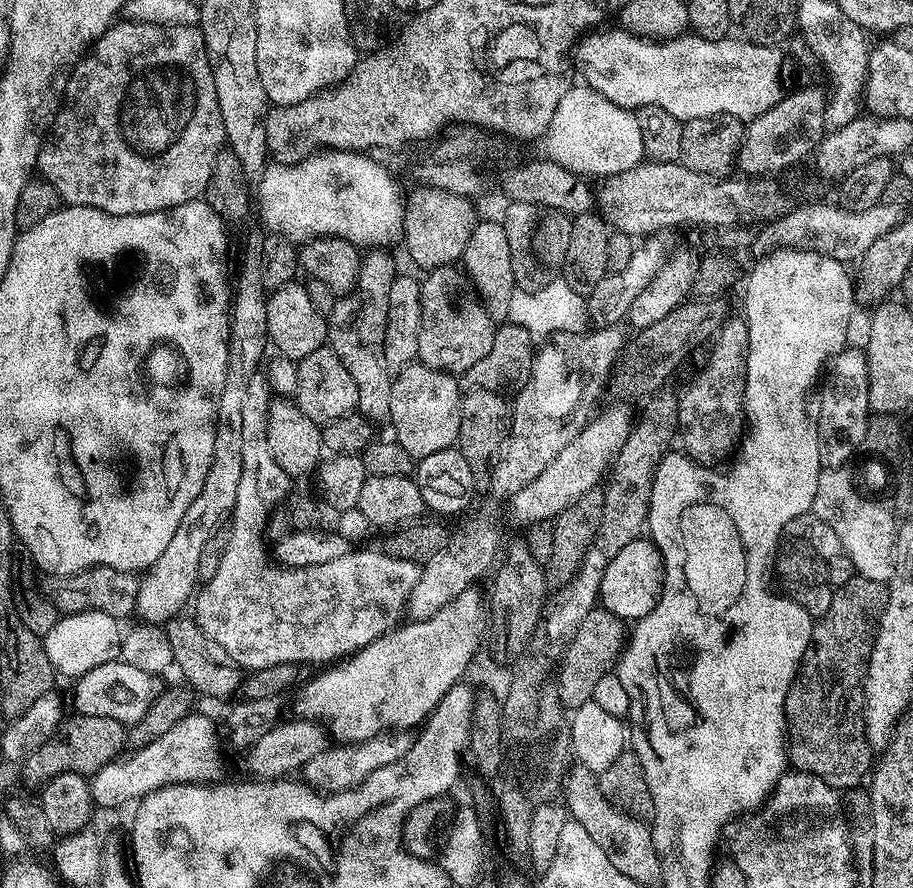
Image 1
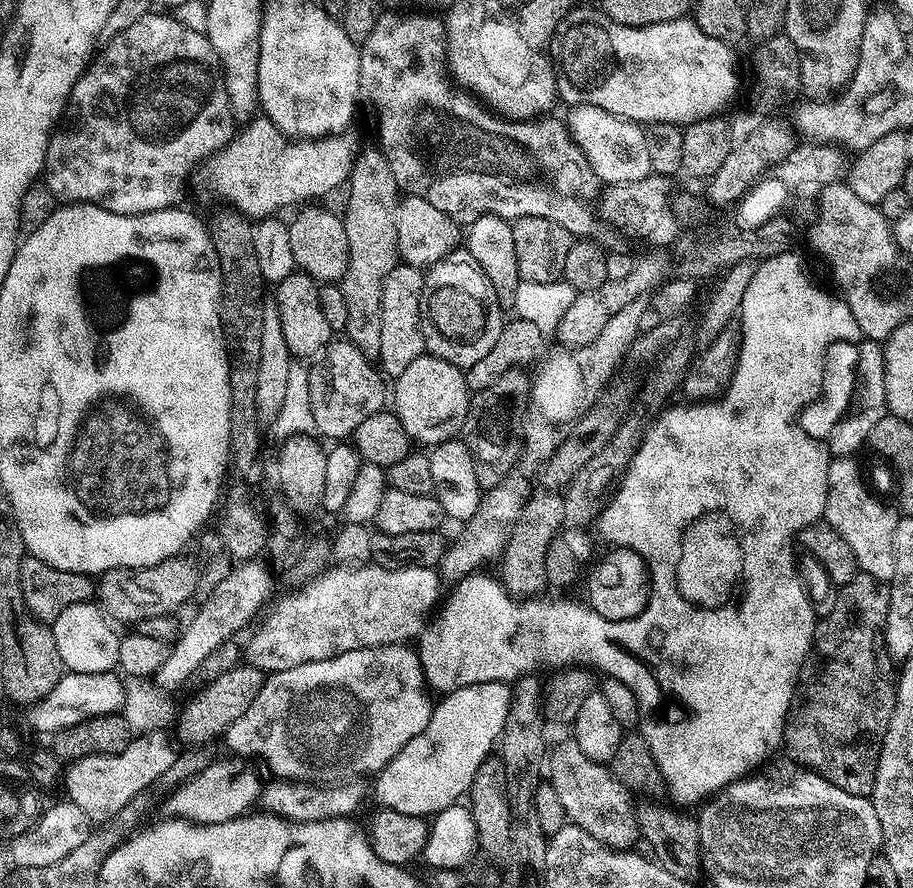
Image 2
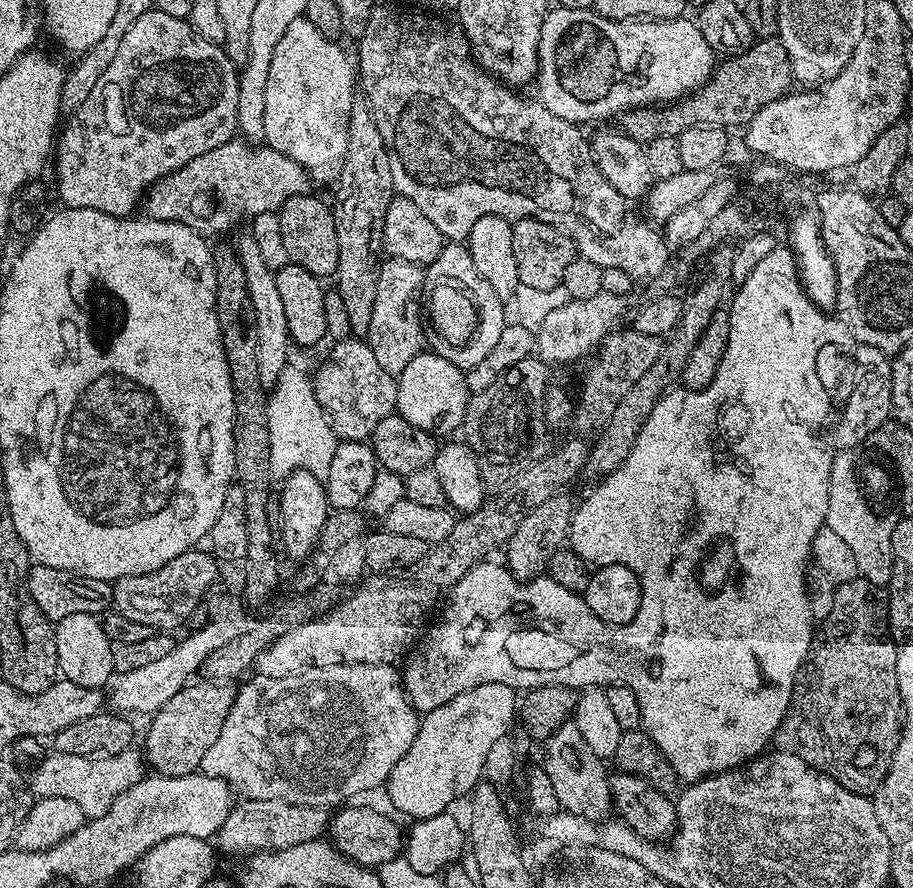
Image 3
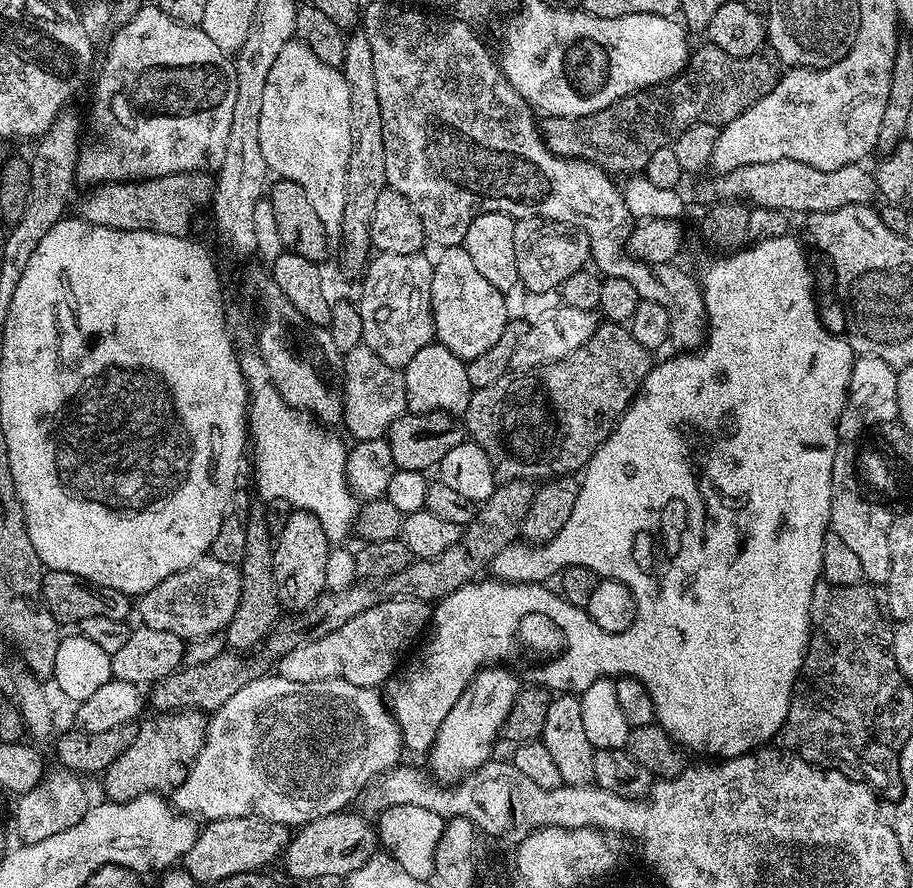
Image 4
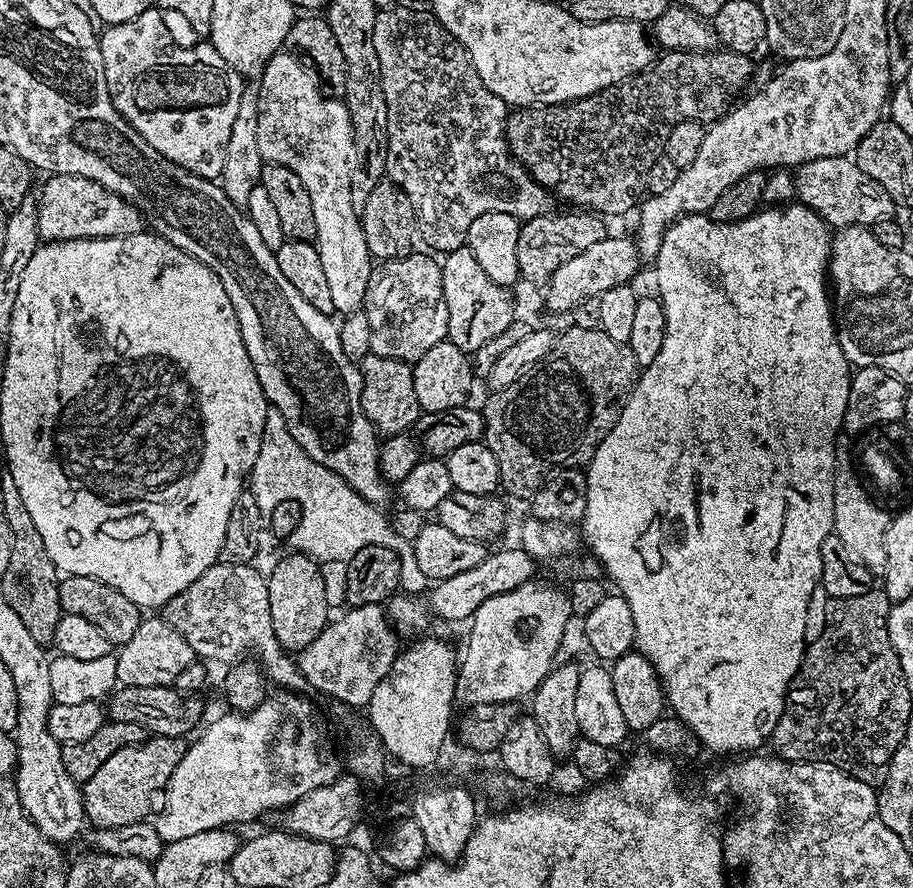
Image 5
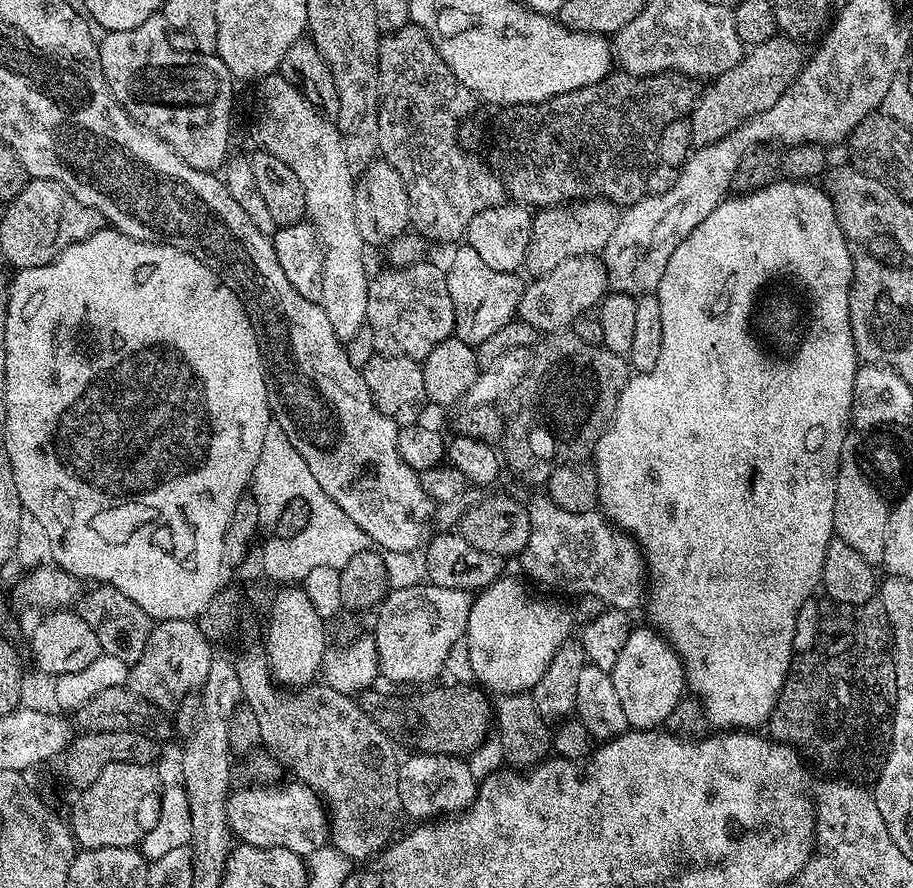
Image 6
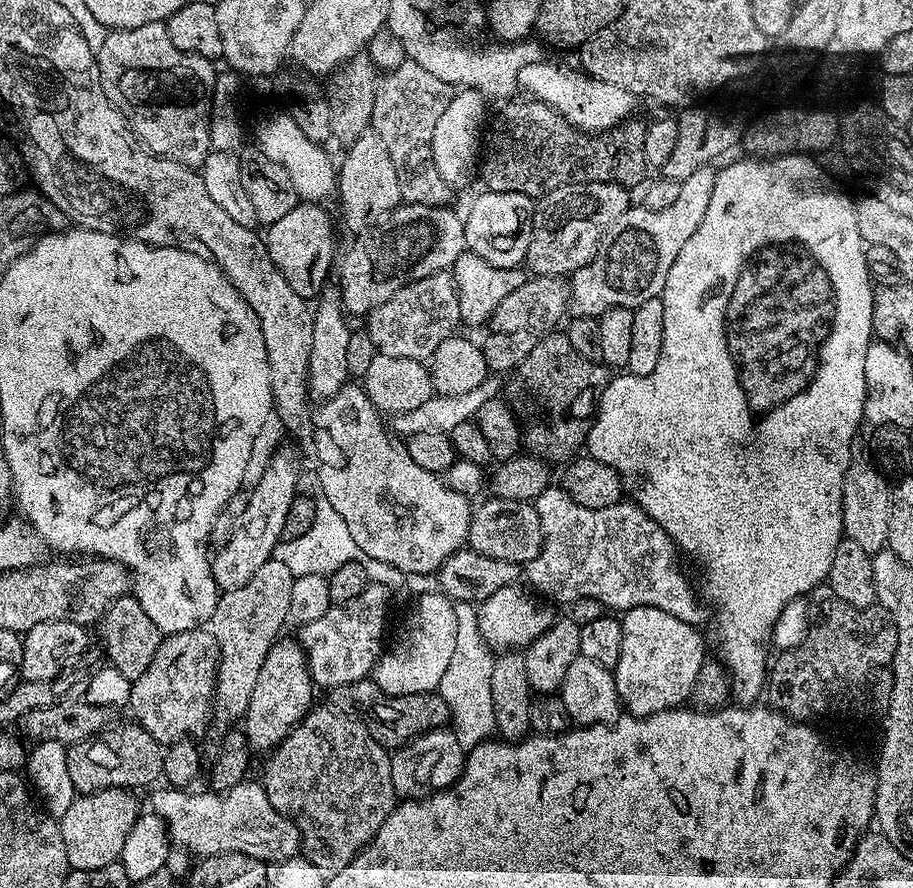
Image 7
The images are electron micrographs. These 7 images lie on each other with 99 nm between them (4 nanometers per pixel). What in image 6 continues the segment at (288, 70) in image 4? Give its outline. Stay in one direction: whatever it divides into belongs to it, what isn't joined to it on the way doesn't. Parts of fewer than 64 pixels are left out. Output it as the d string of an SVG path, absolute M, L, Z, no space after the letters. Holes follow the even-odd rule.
M273 74L259 81L256 92L256 140L261 149L274 158L286 162L294 174L298 174L298 182L302 182L302 190L306 194L306 206L310 222L316 227L320 245L324 251L324 269L322 270L322 298L320 307L324 309L326 318L330 318L330 326L341 342L346 342L358 334L360 328L365 327L368 315L366 302L368 301L368 282L370 271L364 261L366 245L362 234L358 234L358 226L354 222L354 173L346 162L346 150L336 129L335 123L324 116L319 116L312 109L313 101L293 81L283 74Z

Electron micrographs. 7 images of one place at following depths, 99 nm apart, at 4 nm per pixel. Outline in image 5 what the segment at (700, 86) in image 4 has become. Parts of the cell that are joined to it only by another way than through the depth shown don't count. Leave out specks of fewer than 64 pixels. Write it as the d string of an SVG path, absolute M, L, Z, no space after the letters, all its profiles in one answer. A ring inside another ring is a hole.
M668 50L663 55L651 68L638 72L621 84L610 86L598 94L590 94L581 100L571 100L569 104L534 104L530 108L509 111L504 127L509 152L523 163L533 180L553 194L561 192L572 200L581 200L584 203L581 205L608 218L620 216L632 207L633 211L648 192L650 166L654 166L654 162L658 162L658 158L664 155L670 130L674 130L678 122L687 120L719 120L733 107L734 101L741 95L740 87L752 76L753 57L743 52Z

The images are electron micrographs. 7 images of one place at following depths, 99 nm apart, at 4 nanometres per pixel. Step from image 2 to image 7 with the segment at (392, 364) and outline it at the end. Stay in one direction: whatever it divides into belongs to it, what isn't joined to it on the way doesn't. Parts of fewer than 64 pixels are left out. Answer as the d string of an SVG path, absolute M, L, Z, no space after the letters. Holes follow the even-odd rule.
M451 271L413 279L393 296L386 298L382 306L372 309L366 323L370 342L374 342L379 355L431 361L434 350L438 350L438 342L446 342L446 338L450 338L462 324Z

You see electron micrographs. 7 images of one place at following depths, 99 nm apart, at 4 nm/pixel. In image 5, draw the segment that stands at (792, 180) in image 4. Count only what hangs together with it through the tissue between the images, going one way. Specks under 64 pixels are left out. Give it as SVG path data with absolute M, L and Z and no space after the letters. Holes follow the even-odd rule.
M848 156L814 158L799 165L796 172L796 196L799 203L817 212L829 229L839 230L856 225L871 226L889 219L897 211L896 203Z

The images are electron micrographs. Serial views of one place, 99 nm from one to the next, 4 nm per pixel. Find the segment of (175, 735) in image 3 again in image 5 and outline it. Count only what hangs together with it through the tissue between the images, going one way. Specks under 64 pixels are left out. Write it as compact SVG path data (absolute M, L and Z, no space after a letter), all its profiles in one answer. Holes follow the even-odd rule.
M149 735L140 744L118 750L106 762L102 762L94 778L82 786L84 793L84 814L93 829L117 828L141 823L152 804L152 795L168 787L168 780L174 774L178 762L182 762L186 744L174 736Z

